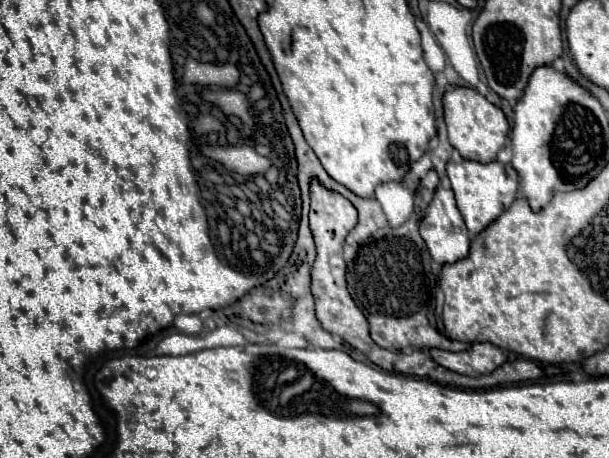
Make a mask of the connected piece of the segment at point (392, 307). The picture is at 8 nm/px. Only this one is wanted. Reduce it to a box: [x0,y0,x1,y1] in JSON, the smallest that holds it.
[347,214,455,350]

